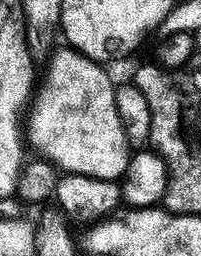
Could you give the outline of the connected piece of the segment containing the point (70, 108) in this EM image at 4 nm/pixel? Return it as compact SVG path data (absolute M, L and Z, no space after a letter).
M68 45L54 50L47 70L49 73L45 79L45 88L41 91L41 100L32 104L27 115L28 146L32 150L34 147L42 160L50 161L56 168L70 175L120 180L129 164L131 148L123 133L123 121L119 121L119 109L115 109L114 80L109 80L102 64L74 51Z

